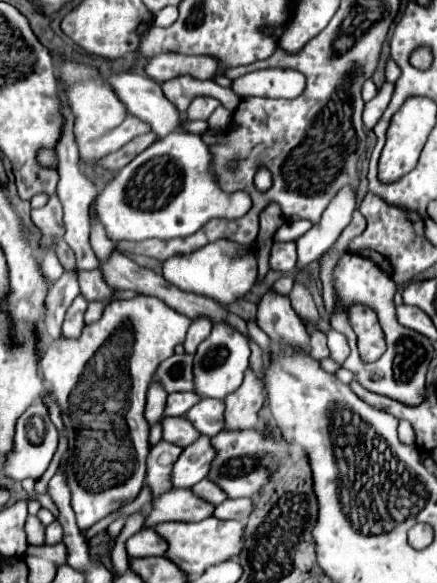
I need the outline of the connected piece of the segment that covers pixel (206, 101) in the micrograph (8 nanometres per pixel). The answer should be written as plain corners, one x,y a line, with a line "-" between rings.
197,96
193,98
189,110
187,110
187,116
191,120
207,120
209,114
219,106
219,100
215,100
209,96

